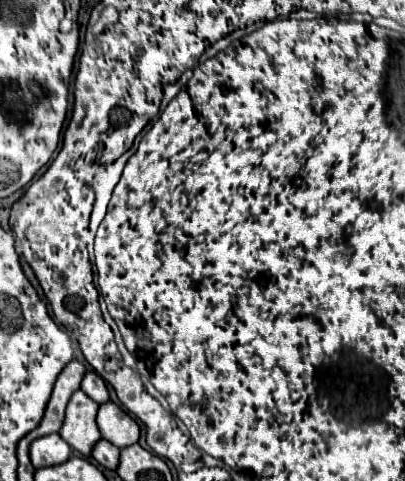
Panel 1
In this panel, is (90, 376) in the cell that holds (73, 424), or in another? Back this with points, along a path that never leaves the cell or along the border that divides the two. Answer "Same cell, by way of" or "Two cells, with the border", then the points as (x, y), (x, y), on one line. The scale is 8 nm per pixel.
Two cells, with the border (80, 389), (83, 392), (85, 392), (85, 394), (89, 396), (90, 399), (93, 399), (95, 402), (97, 402), (97, 404), (100, 405)

